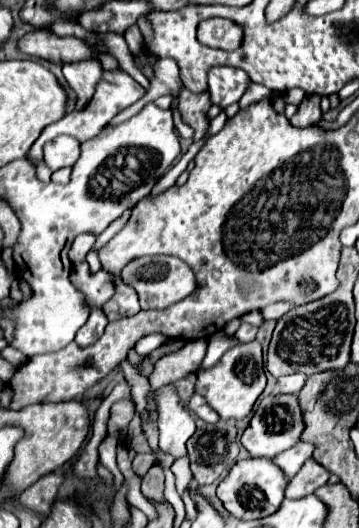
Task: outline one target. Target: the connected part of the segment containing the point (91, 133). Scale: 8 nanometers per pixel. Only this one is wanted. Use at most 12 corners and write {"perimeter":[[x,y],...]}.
{"perimeter":[[122,68],[104,70],[82,112],[46,126],[32,144],[36,166],[42,146],[70,134],[94,138],[120,110],[138,102],[142,88]]}

